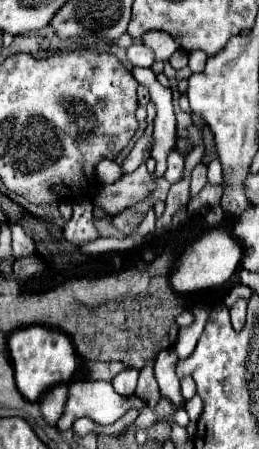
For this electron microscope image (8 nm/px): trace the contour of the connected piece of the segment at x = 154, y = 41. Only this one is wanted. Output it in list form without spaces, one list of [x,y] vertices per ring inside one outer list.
[[[150,31],[142,35],[146,47],[150,47],[156,53],[156,59],[160,61],[168,61],[170,55],[174,51],[178,51],[178,43],[170,37],[170,33],[162,33],[162,31]]]

